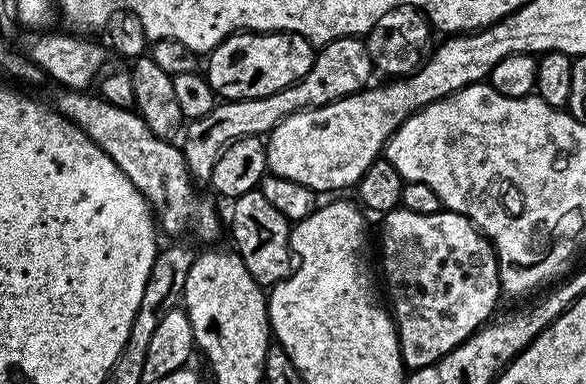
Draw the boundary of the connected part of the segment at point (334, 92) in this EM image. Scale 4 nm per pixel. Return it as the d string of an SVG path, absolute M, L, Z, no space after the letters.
M360 36L340 37L320 46L311 63L311 71L307 71L307 75L303 75L303 79L294 85L283 87L283 91L275 91L275 95L263 95L259 99L222 100L207 115L188 122L183 152L190 173L198 182L208 183L219 155L228 145L244 137L264 138L289 115L304 109L323 107L327 103L335 103L340 97L361 92L370 84L369 71L371 62L366 42Z

